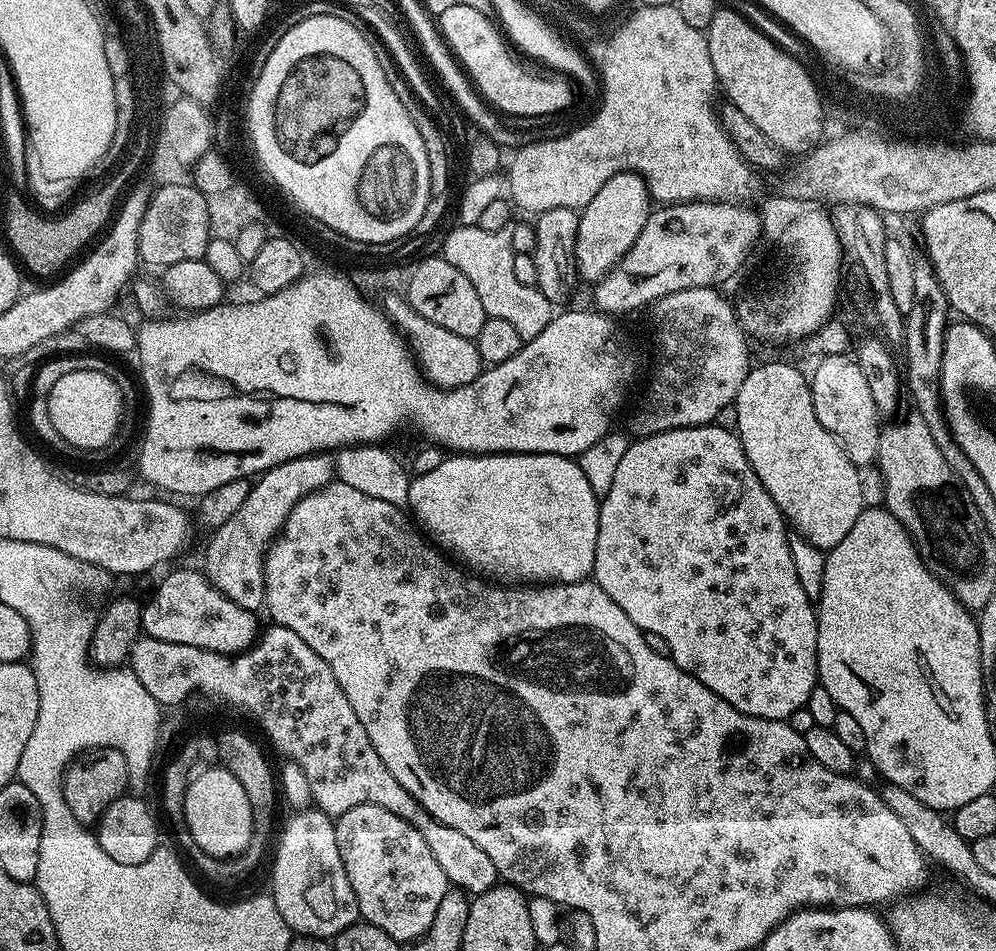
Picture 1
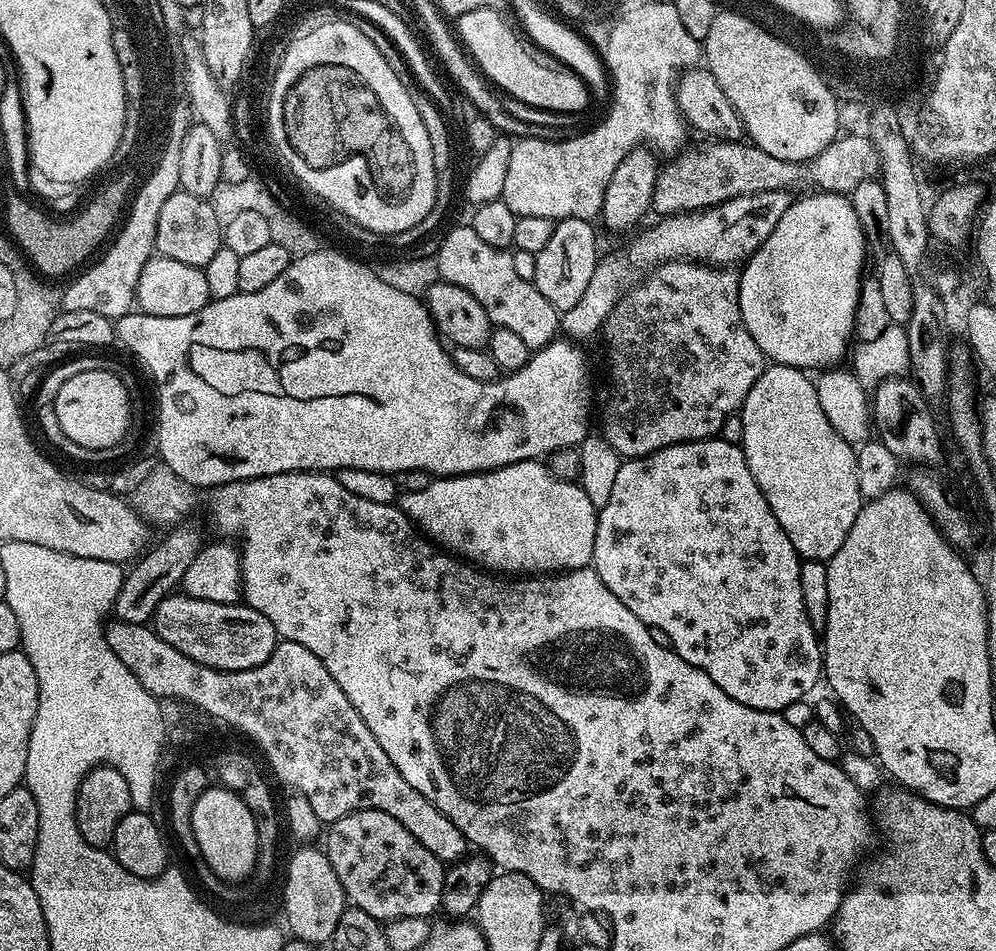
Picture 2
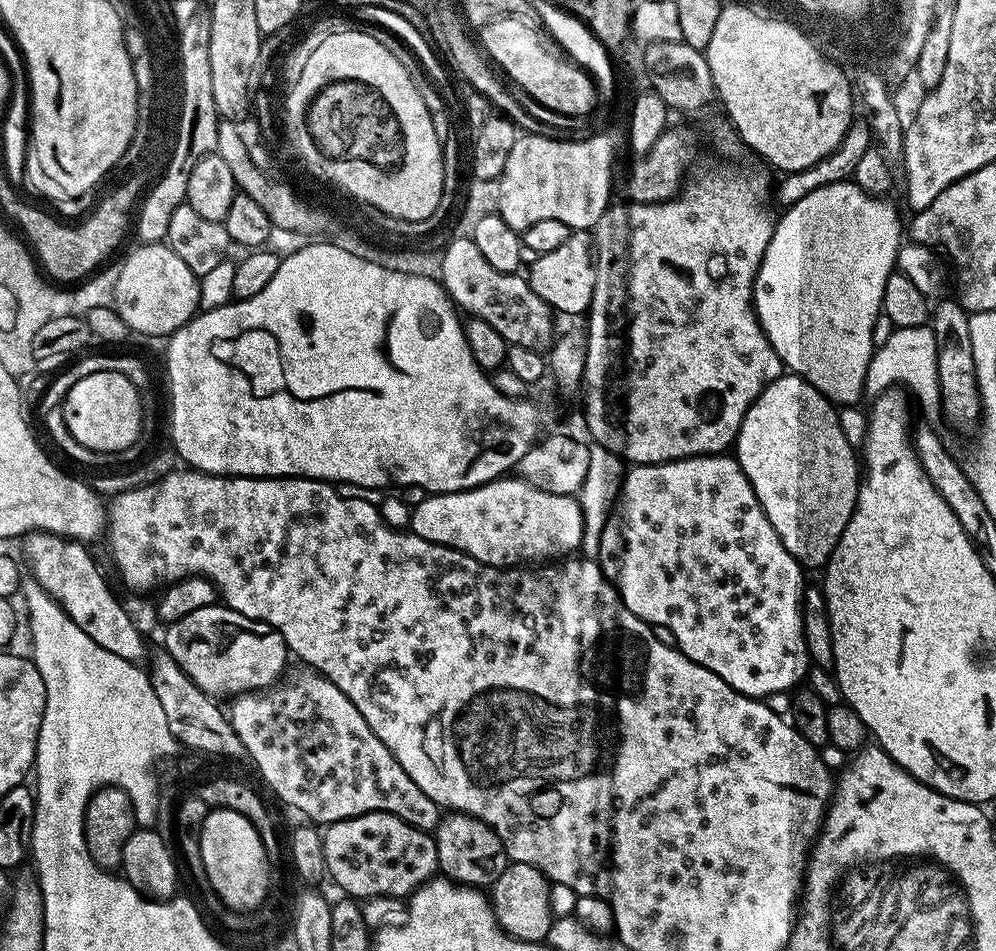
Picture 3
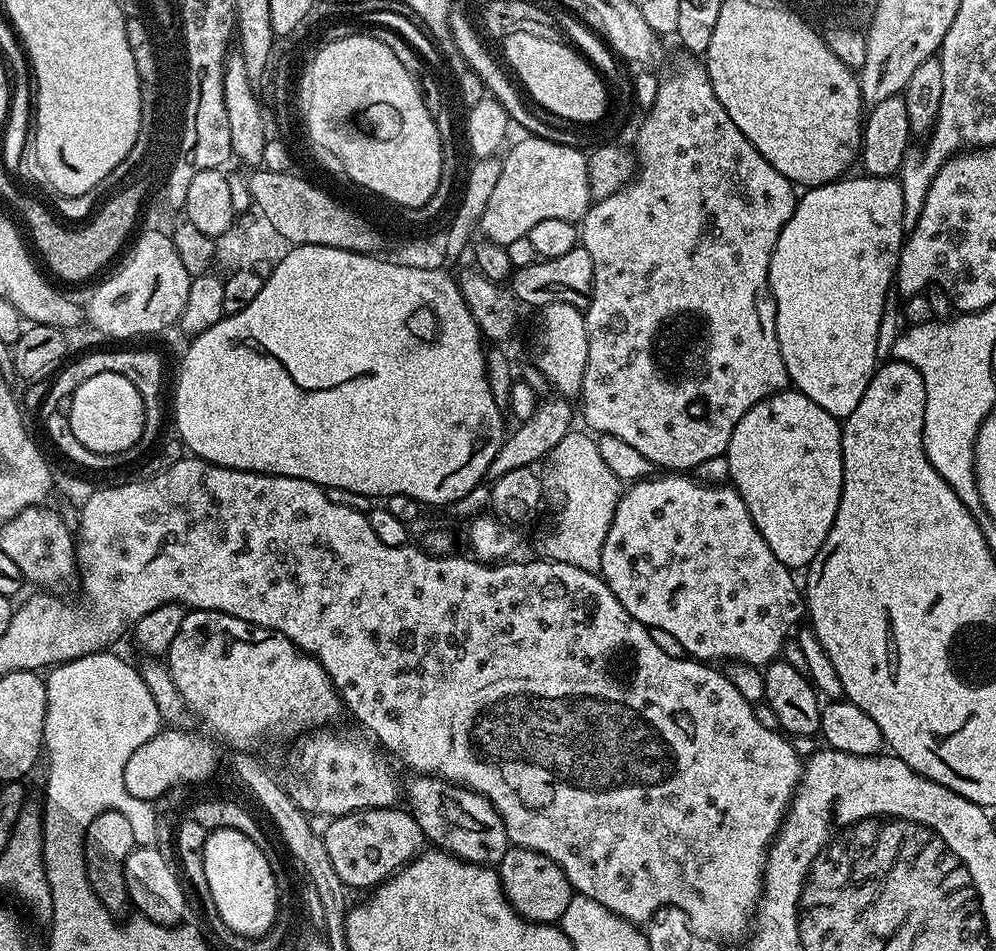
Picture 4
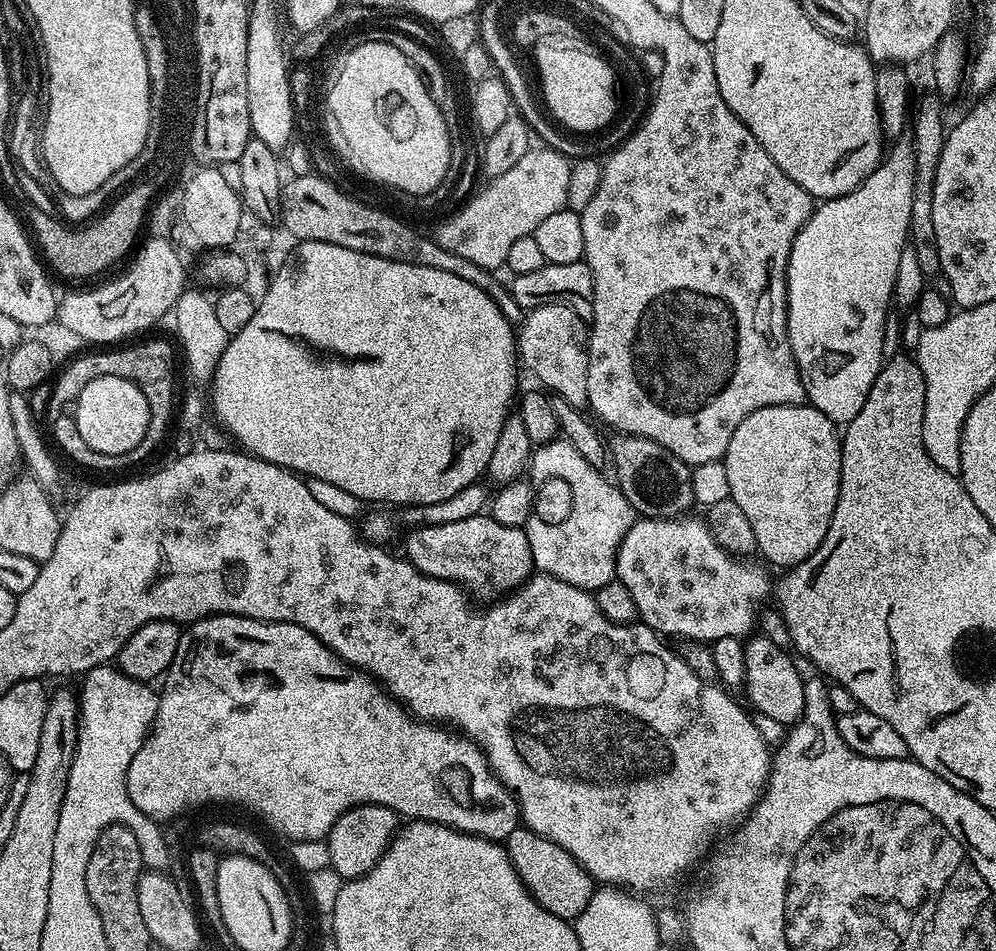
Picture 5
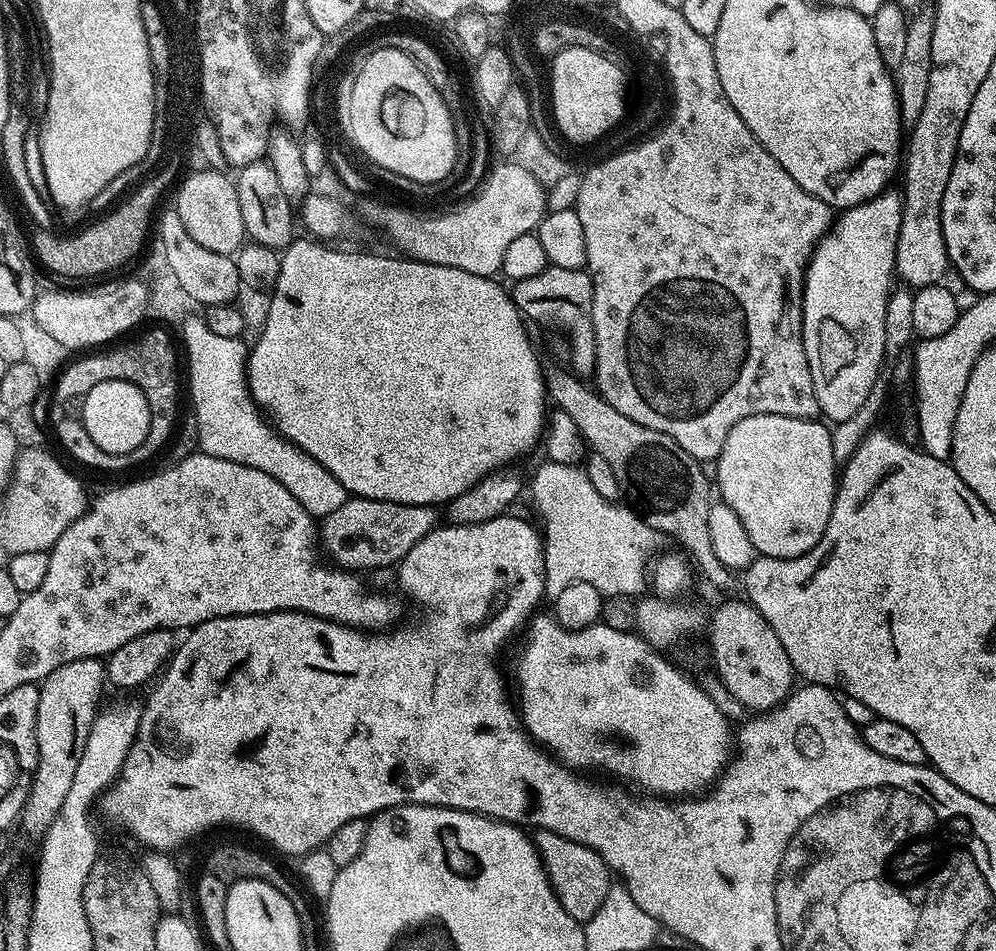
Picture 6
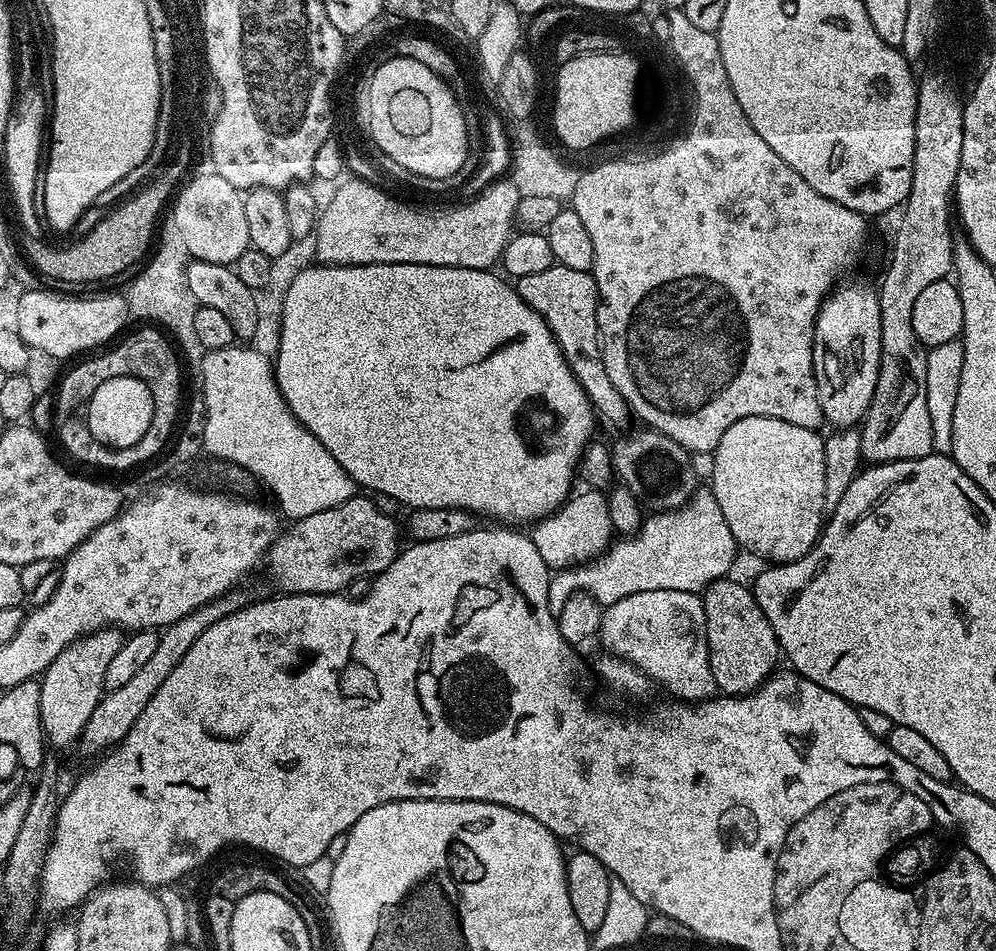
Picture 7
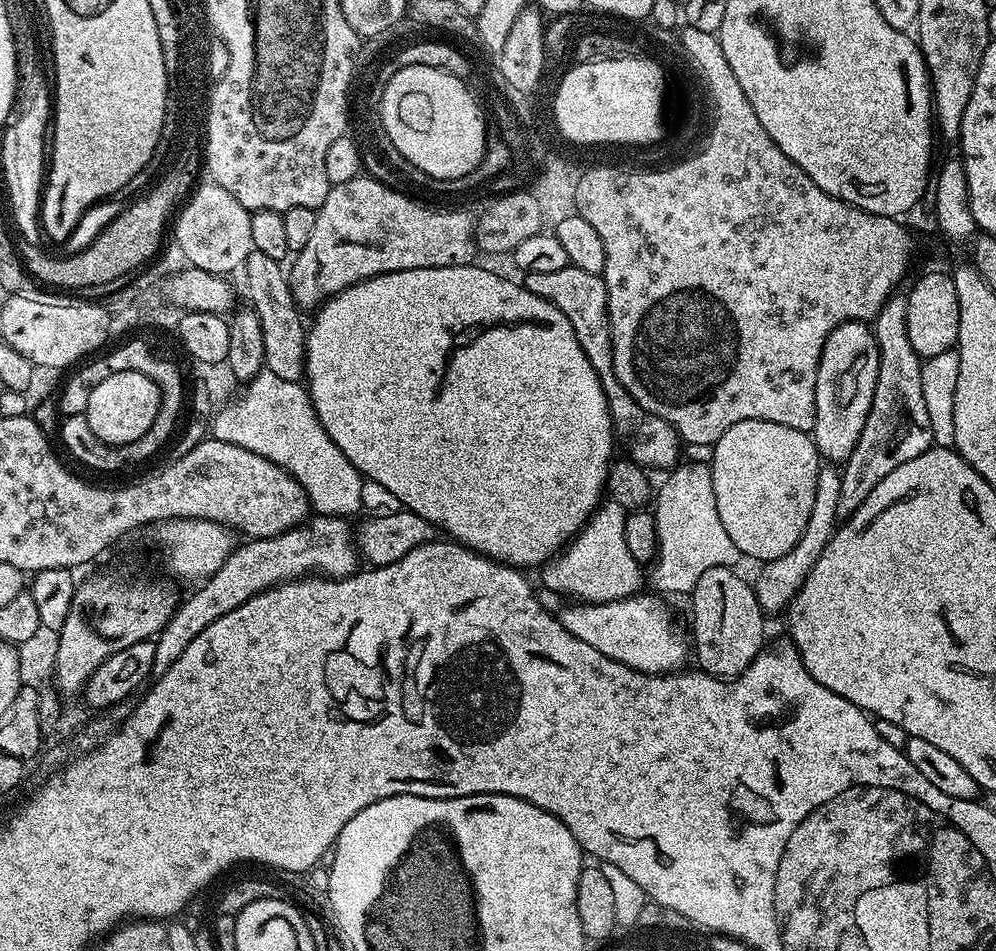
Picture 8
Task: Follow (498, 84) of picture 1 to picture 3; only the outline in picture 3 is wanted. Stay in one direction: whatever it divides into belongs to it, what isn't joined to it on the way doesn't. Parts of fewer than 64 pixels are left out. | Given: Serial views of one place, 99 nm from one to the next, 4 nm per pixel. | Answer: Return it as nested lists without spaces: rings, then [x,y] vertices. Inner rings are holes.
[[[498,17],[479,29],[478,44],[486,53],[487,59],[509,81],[512,79],[526,95],[533,96],[542,107],[549,108],[560,116],[582,116],[581,118],[587,117],[597,107],[596,85],[588,72],[561,55],[555,47],[547,48],[540,41],[539,34],[523,19]]]

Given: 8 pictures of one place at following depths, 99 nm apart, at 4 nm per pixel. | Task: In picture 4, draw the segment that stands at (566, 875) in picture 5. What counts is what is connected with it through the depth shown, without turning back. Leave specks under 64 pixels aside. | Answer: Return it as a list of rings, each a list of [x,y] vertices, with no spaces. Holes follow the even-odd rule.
[[[509,846],[499,862],[498,871],[504,886],[504,896],[511,902],[512,909],[525,920],[532,920],[535,924],[556,924],[562,918],[562,914],[566,914],[566,906],[570,906],[574,889],[562,866],[558,866],[558,862],[554,862],[546,854],[538,854],[538,850],[529,848]]]

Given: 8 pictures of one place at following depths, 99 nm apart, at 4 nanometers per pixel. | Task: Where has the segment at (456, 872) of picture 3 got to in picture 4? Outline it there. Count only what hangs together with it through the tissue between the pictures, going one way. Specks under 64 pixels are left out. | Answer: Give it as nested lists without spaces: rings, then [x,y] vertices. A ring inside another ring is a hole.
[[[416,774],[411,777],[412,785],[407,785],[406,796],[412,799],[410,811],[422,826],[425,841],[437,849],[450,852],[467,864],[485,866],[499,865],[510,846],[504,820],[498,810],[485,796],[473,788],[453,784],[438,776]]]

